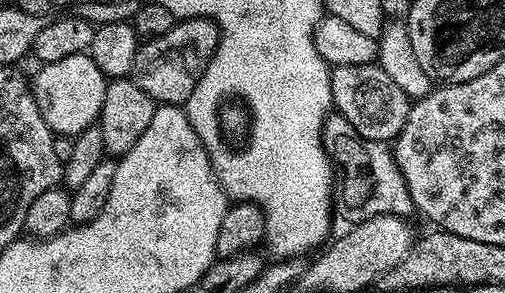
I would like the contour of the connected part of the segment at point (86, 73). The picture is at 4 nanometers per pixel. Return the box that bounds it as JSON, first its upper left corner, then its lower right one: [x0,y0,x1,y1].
[30,55,108,139]

